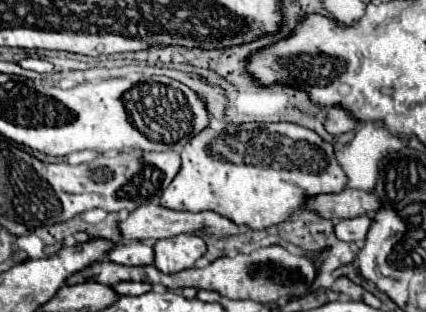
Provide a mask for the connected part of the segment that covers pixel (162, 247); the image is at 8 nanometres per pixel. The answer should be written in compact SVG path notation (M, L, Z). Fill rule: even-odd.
M178 234L154 244L154 266L164 274L192 268L206 254L206 244L196 234Z

